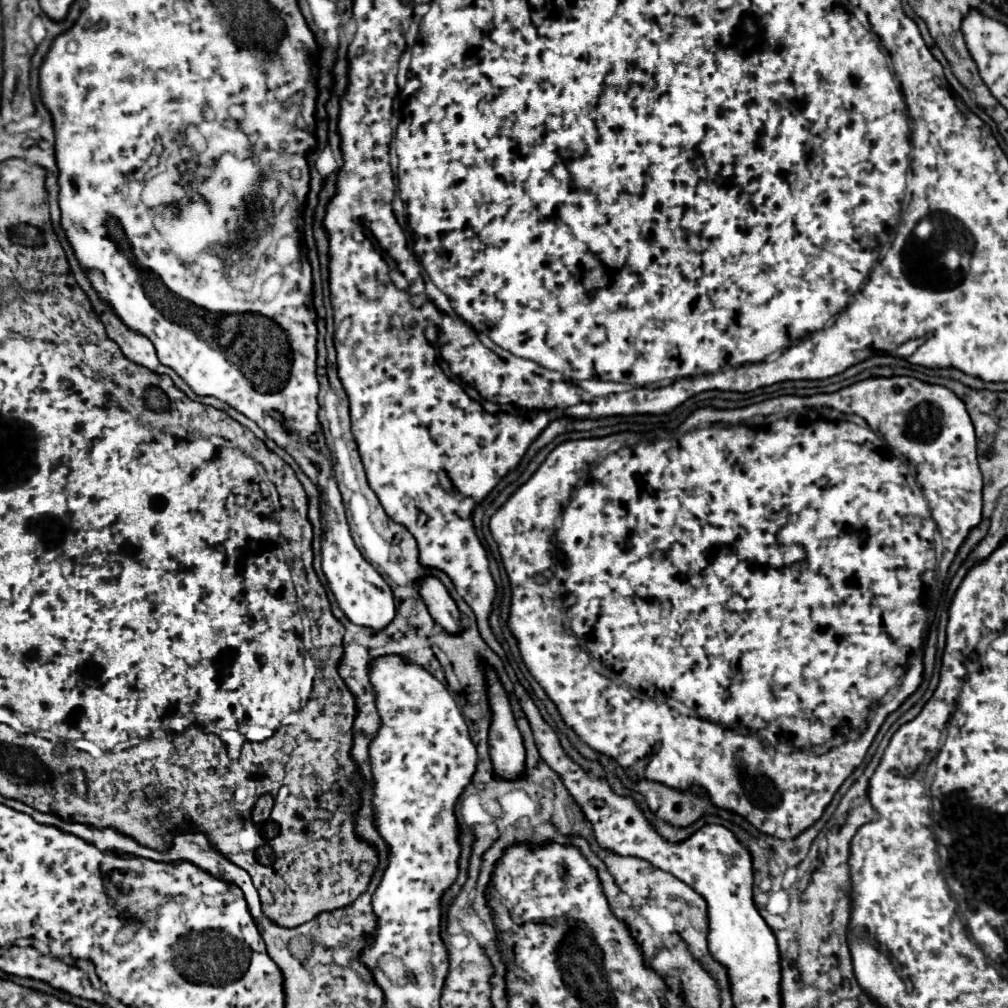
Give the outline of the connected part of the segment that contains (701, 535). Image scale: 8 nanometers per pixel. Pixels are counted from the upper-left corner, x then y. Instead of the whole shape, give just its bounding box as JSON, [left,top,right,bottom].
[490,377,984,841]

